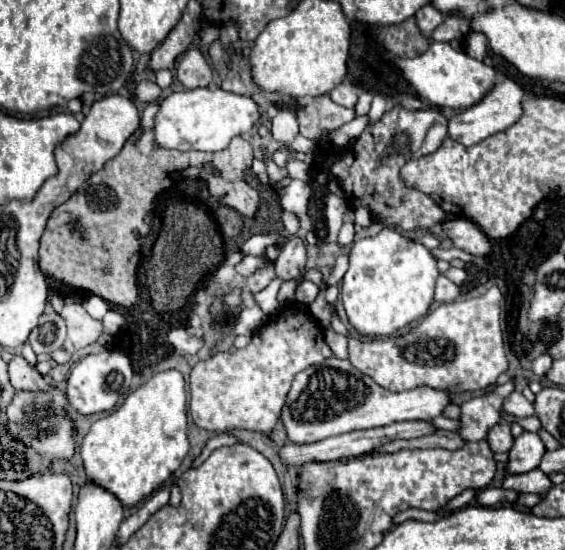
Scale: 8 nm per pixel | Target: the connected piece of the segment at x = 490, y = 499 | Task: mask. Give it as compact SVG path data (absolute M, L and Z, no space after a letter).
M486 487L484 491L478 493L478 503L480 503L480 505L496 505L498 501L514 503L516 497L518 497L516 491L506 491L506 489L496 489L496 487Z

